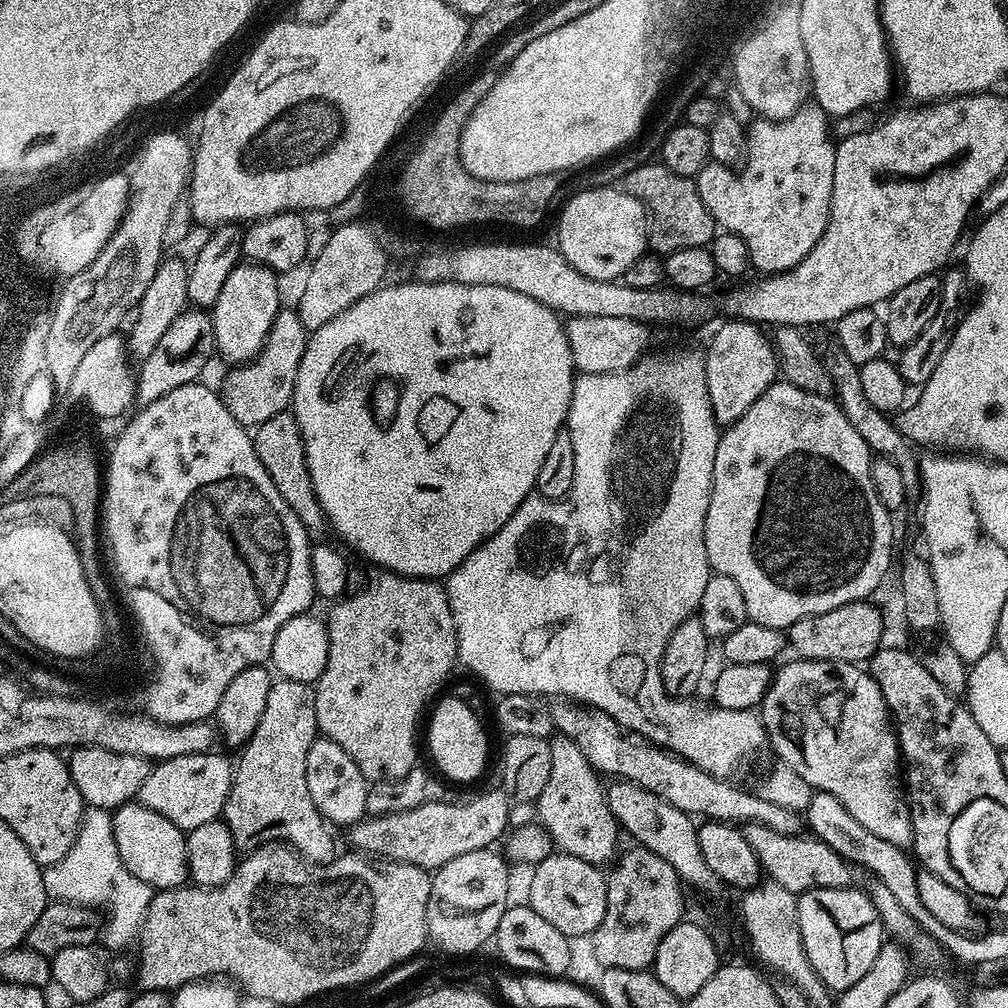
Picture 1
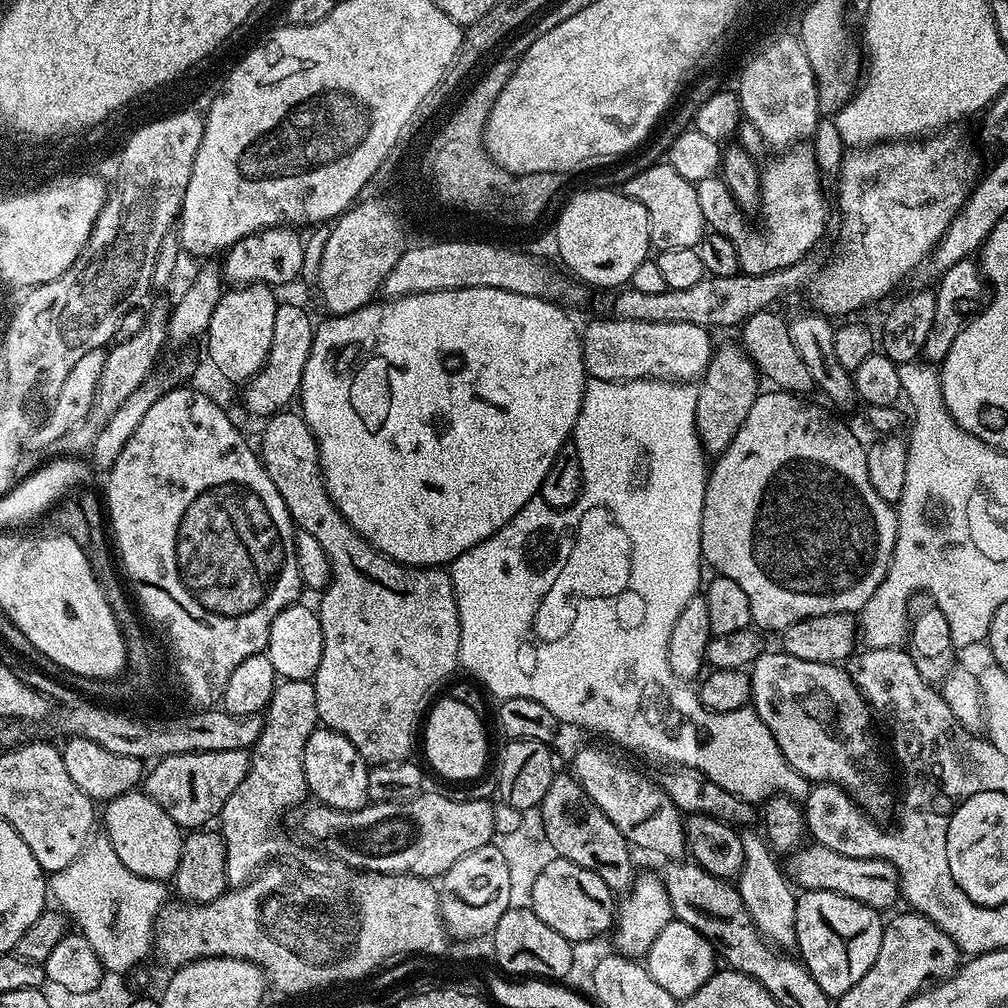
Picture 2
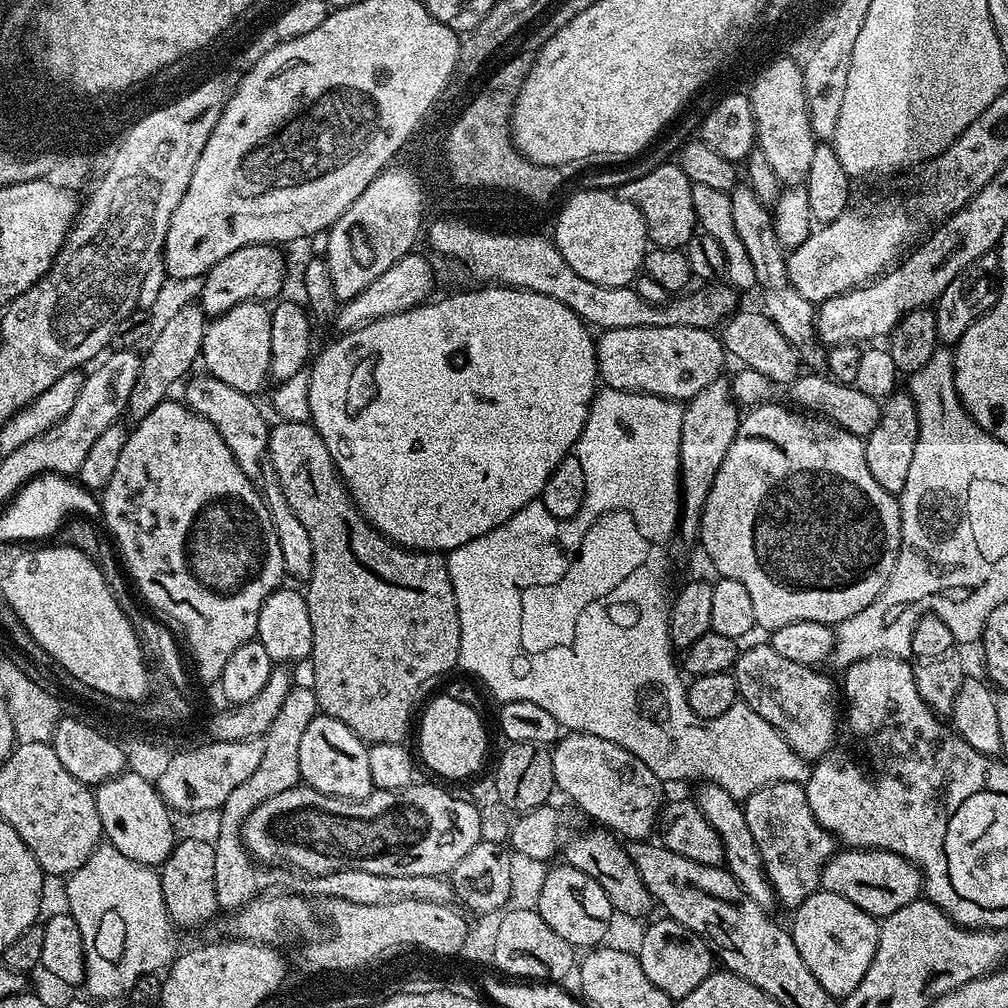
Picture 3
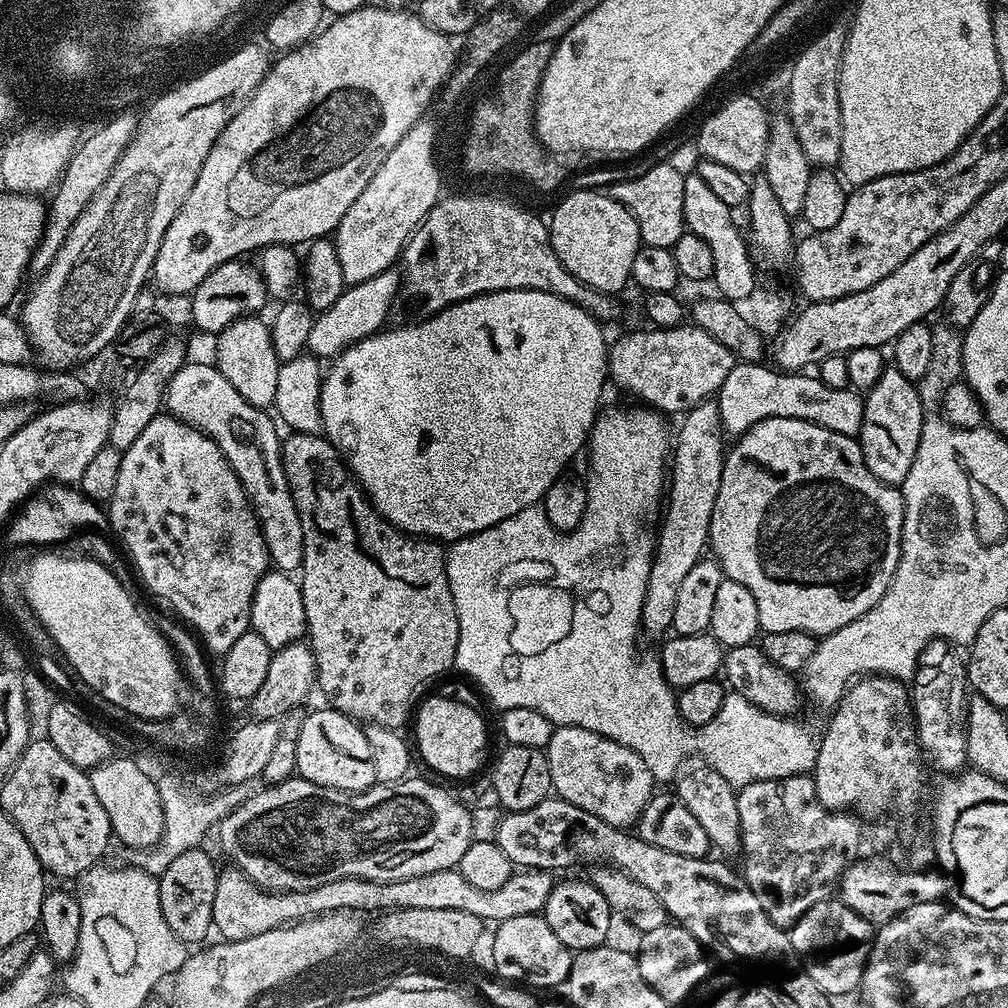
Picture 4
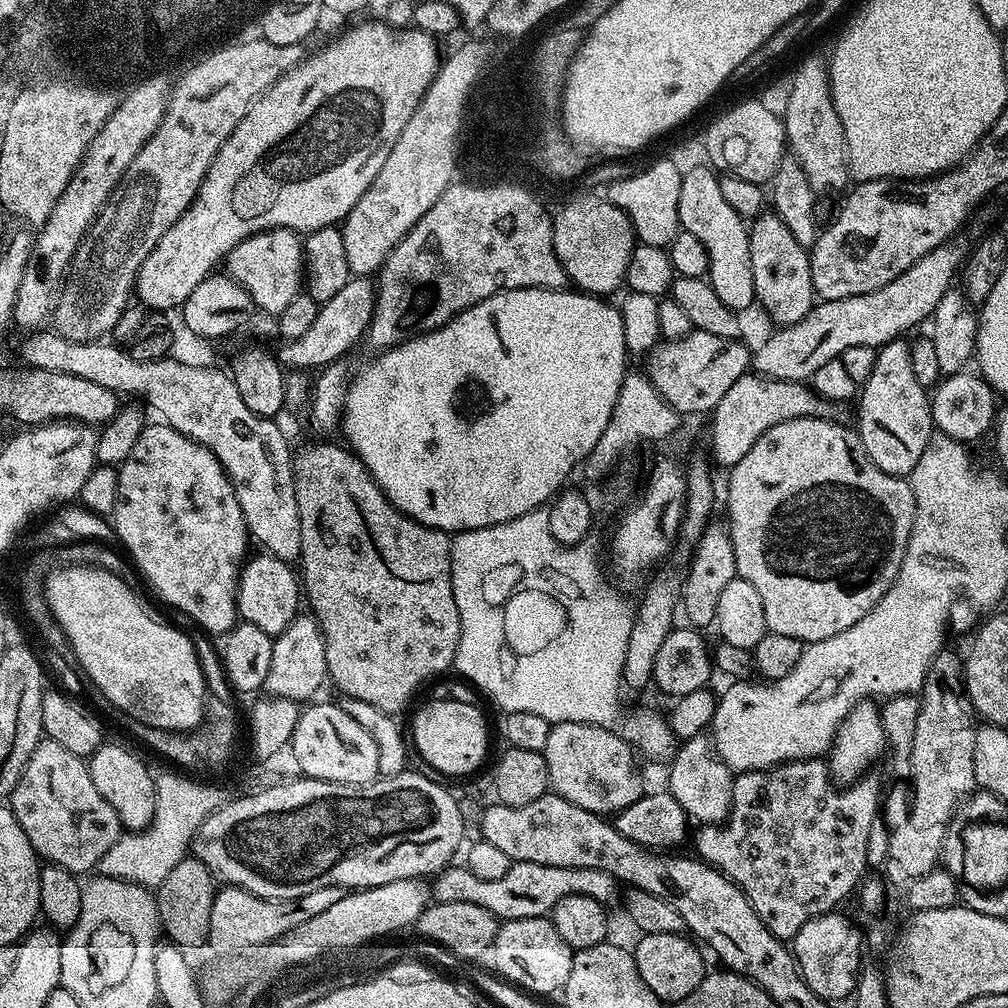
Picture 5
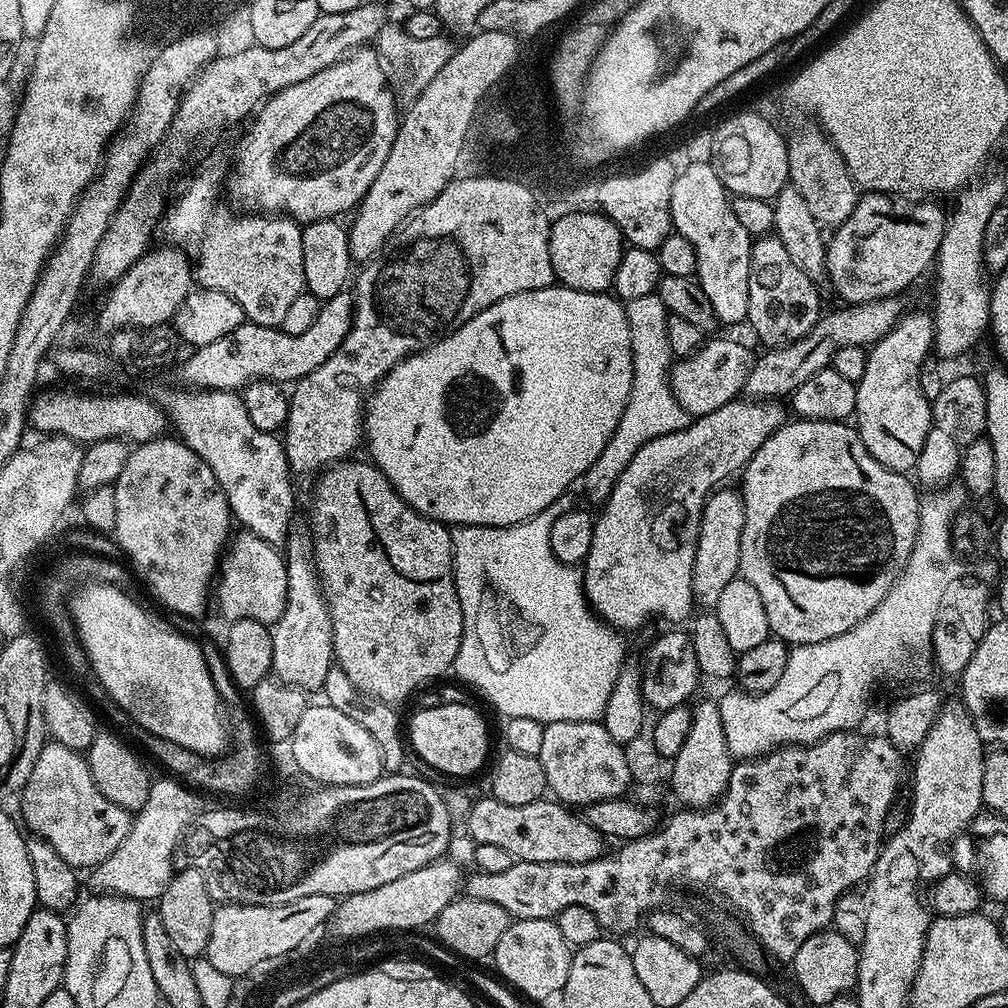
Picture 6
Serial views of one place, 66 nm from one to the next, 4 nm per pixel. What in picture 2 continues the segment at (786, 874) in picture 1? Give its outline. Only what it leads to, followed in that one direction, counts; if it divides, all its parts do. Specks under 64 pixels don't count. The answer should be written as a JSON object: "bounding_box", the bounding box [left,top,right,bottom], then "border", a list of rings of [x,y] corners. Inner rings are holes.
{"bounding_box":[790,842,901,910],"border":[[[815,842],[801,847],[791,860],[790,880],[797,889],[842,894],[846,898],[854,898],[854,902],[862,902],[877,910],[885,910],[884,908],[890,907],[895,900],[901,899],[900,876],[896,868],[885,860],[846,858],[846,854],[838,854],[838,850],[830,850]]]}

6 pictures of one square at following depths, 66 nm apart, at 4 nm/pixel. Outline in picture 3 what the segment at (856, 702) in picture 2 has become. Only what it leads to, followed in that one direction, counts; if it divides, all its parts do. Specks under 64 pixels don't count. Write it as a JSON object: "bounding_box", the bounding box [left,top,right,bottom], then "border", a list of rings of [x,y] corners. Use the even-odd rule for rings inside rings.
{"bounding_box":[730,642,838,762],"border":[[[764,642],[748,649],[746,647],[739,653],[736,664],[730,669],[732,679],[736,681],[736,690],[739,699],[750,706],[770,726],[781,732],[788,745],[796,753],[809,762],[819,761],[827,757],[836,740],[836,696],[838,700],[838,684],[831,680],[826,673],[807,664],[793,662],[784,658],[771,643]]]}

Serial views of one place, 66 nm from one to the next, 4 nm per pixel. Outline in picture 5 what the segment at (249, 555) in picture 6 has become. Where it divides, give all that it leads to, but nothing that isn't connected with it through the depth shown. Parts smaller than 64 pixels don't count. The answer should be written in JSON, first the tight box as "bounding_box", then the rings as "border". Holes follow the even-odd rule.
{"bounding_box":[236,554,302,638],"border":[[[267,554],[259,555],[253,555],[240,570],[240,583],[236,585],[236,610],[243,623],[258,626],[258,630],[275,638],[290,627],[301,611],[302,584],[289,561]]]}

